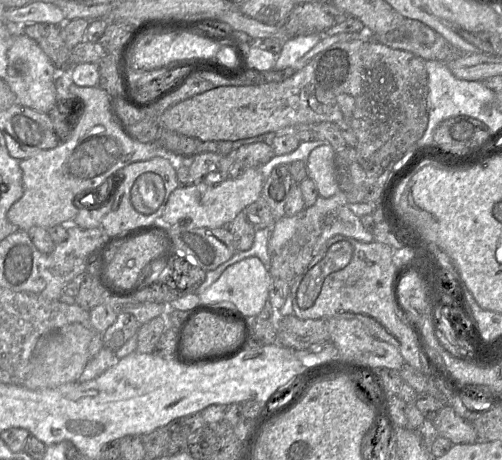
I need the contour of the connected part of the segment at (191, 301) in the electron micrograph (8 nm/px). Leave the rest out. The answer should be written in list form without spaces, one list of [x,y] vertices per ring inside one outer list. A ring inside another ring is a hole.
[[[248,257],[225,269],[221,276],[199,296],[196,293],[189,293],[177,298],[168,304],[167,310],[188,311],[193,306],[203,304],[220,304],[234,309],[250,319],[264,314],[268,309],[268,295],[271,285],[271,275],[268,269],[257,257]]]

